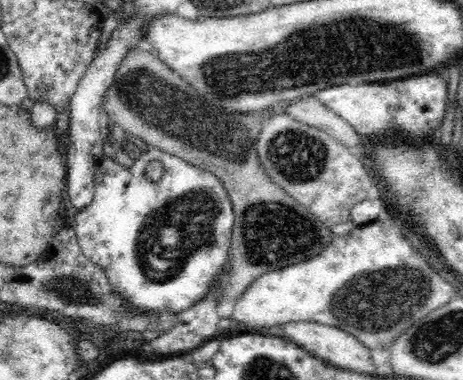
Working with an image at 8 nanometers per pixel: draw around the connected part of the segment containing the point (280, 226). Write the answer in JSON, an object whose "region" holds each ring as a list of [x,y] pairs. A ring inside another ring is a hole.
{"region":[[[139,46],[126,52],[116,69],[114,82],[104,95],[102,110],[109,115],[109,120],[126,134],[134,137],[139,143],[153,146],[162,152],[177,156],[202,170],[211,172],[222,181],[229,194],[236,222],[231,230],[229,246],[229,274],[223,282],[222,297],[218,308],[221,318],[230,318],[236,300],[240,298],[254,280],[265,272],[278,270],[291,264],[316,256],[333,239],[334,234],[324,223],[315,218],[314,214],[292,196],[286,194],[274,184],[259,163],[255,152],[255,140],[258,138],[262,122],[267,120],[263,111],[231,112],[208,104],[198,91],[188,84],[177,72],[152,53],[142,50]]]}

